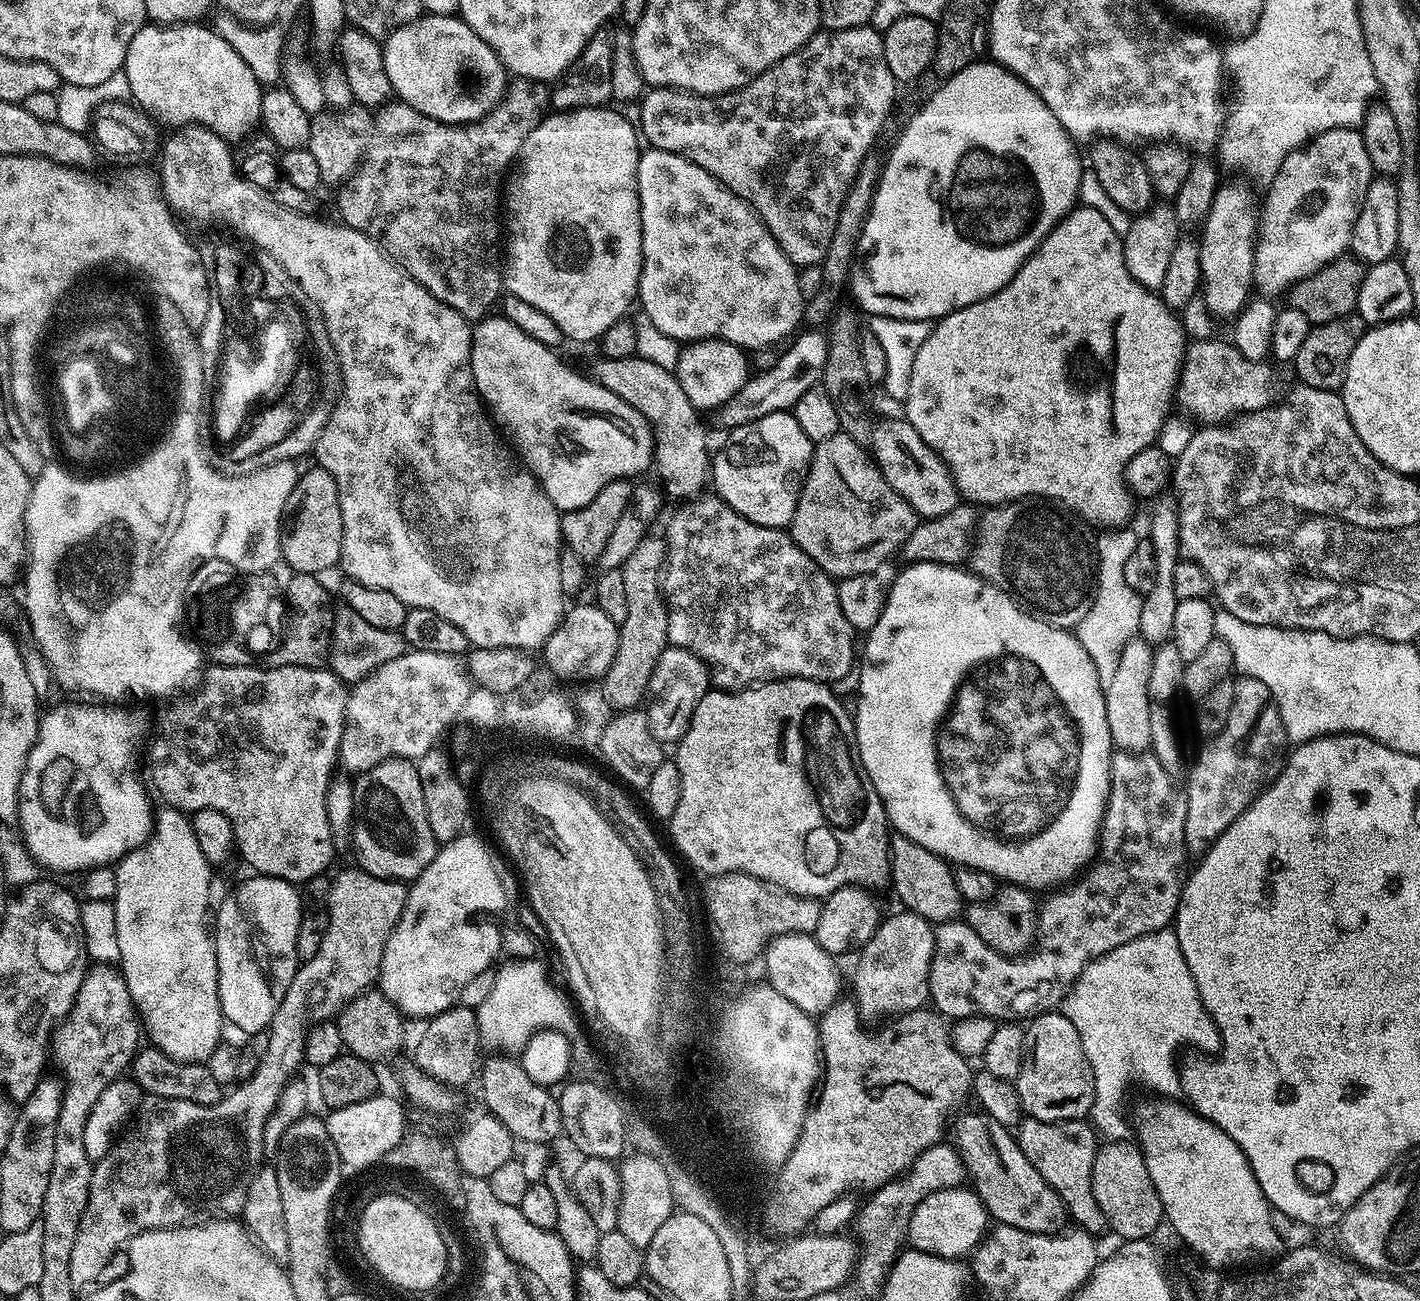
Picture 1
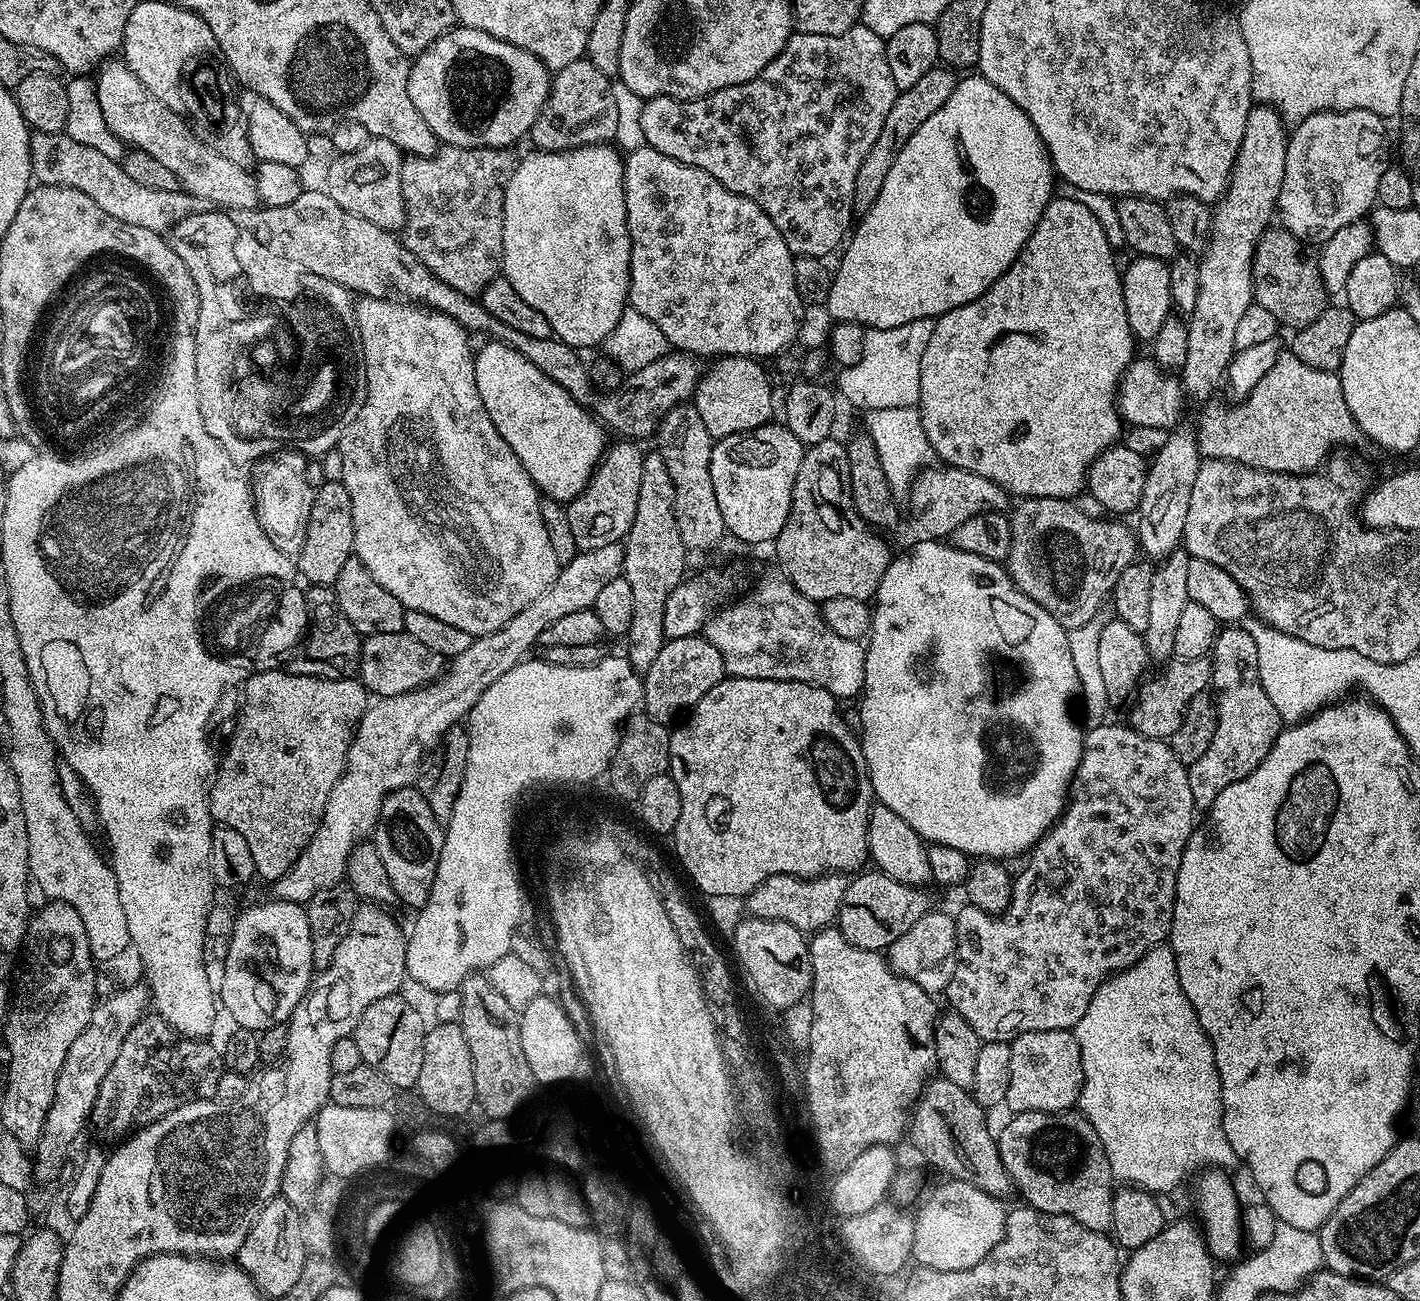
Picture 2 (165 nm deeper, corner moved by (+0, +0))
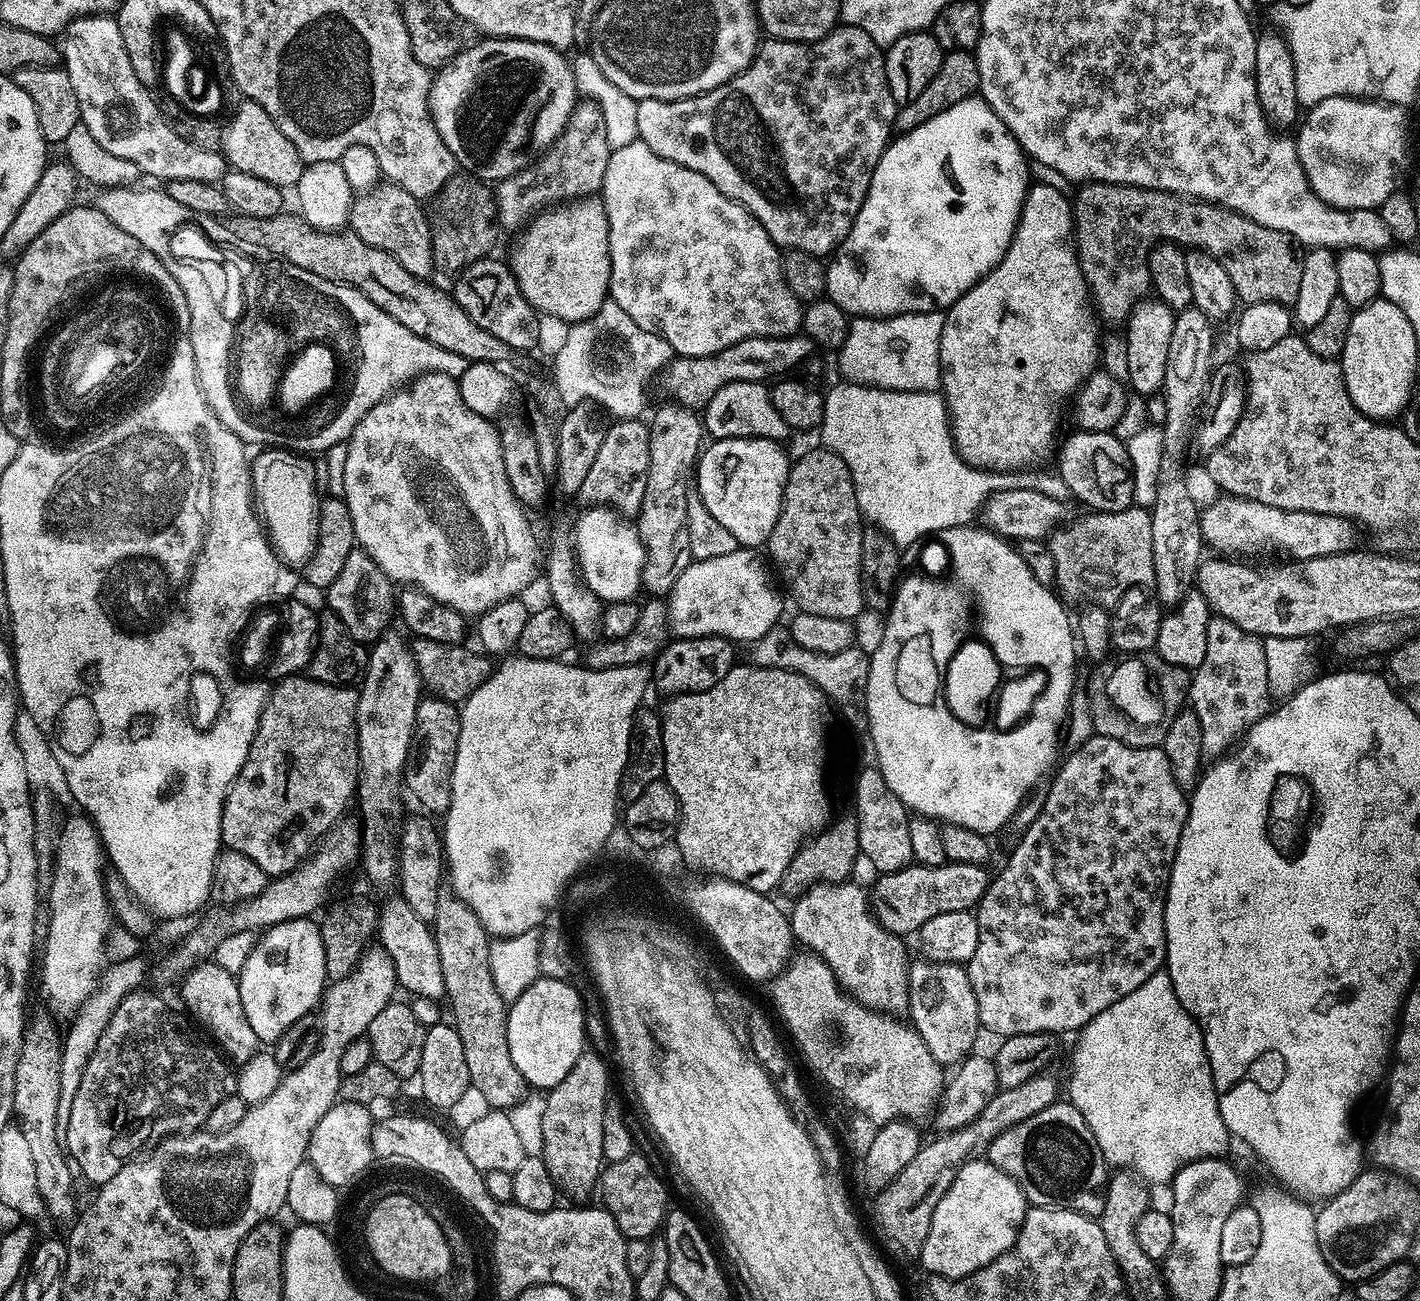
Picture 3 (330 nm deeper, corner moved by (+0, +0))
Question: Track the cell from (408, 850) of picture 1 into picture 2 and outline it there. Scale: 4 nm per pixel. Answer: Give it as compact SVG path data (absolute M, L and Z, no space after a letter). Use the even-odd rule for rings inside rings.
M416 787L399 788L384 799L374 829L374 843L378 854L382 854L386 875L390 878L390 886L394 886L397 901L411 910L426 906L442 854L444 828L434 818L434 814L430 814L426 798L422 798Z

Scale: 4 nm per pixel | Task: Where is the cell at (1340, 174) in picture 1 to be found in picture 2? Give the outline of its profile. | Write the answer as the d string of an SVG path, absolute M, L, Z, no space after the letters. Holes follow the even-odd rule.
M1355 108L1345 112L1315 112L1312 116L1307 116L1304 121L1295 125L1291 129L1288 138L1288 149L1286 150L1286 174L1282 178L1282 190L1278 201L1278 216L1282 219L1283 227L1295 236L1300 237L1305 242L1323 242L1331 238L1337 230L1342 230L1342 226L1350 226L1356 220L1364 220L1371 213L1377 203L1376 191L1378 190L1378 178L1390 167L1388 160L1388 132L1384 129L1385 121L1378 115L1365 108Z

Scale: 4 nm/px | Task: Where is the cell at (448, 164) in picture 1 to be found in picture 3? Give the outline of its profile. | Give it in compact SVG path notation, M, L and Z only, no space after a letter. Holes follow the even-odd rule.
M457 174L440 189L435 197L432 212L430 208L430 227L432 230L432 258L437 269L445 268L451 274L459 274L474 262L485 259L488 252L496 244L496 228L498 217L496 215L496 197L493 189L485 181L472 174Z

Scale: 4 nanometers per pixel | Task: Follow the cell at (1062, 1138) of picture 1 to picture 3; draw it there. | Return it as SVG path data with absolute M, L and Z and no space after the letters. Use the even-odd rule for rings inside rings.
M1071 1102L1051 1104L1034 1118L1010 1126L994 1137L986 1152L988 1163L1018 1182L1031 1207L1065 1208L1093 1218L1102 1214L1110 1166L1098 1150L1090 1126L1086 1126L1086 1118Z

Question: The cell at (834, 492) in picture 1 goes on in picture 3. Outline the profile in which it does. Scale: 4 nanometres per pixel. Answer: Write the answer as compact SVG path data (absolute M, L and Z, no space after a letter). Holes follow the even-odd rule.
M817 446L813 452L808 452L797 460L795 457L794 463L789 467L788 481L784 487L784 505L768 539L766 552L768 556L772 555L771 563L776 563L781 578L788 583L788 588L796 599L795 607L799 611L849 622L855 621L854 618L860 611L865 611L864 587L860 577L864 530L852 475L839 454L831 452L829 448Z

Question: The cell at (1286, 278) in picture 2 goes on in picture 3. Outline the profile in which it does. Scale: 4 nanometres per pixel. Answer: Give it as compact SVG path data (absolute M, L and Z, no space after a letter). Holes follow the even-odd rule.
M1089 182L1075 193L1072 219L1076 221L1076 257L1080 259L1080 269L1088 284L1095 311L1101 317L1109 316L1112 320L1127 321L1132 309L1149 295L1152 279L1148 273L1148 254L1153 246L1161 242L1208 252L1215 260L1222 262L1226 274L1230 274L1230 282L1234 282L1237 297L1244 304L1265 300L1292 306L1298 298L1298 286L1302 282L1301 257L1298 252L1296 256L1297 249L1292 237L1278 230L1270 230L1234 210L1223 208L1220 204L1175 196L1172 192L1159 192L1156 188Z

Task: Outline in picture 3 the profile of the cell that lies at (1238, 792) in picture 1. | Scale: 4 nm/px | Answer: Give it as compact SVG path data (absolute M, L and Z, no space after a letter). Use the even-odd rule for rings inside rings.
M1213 615L1212 621L1206 626L1206 658L1202 658L1202 666L1198 666L1191 673L1188 700L1190 701L1191 711L1196 713L1196 717L1200 719L1202 726L1204 760L1215 762L1221 759L1253 724L1257 724L1270 711L1264 640L1242 630L1242 626L1234 626L1234 622L1230 622L1226 618Z

